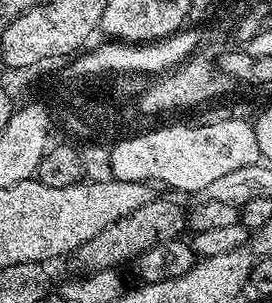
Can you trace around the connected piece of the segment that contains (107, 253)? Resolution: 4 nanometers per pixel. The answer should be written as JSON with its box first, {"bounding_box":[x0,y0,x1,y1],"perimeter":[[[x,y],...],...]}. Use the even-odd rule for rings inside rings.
{"bounding_box":[76,198,188,273],"perimeter":[[[155,198],[140,206],[140,210],[132,210],[132,214],[121,216],[116,222],[104,226],[100,234],[88,238],[88,242],[78,248],[76,259],[87,273],[99,272],[105,268],[117,269],[122,266],[118,264],[125,260],[133,261],[141,252],[147,252],[160,242],[179,239],[183,235],[182,227],[185,229],[187,224],[188,212],[185,207],[182,209],[174,200]]]}

